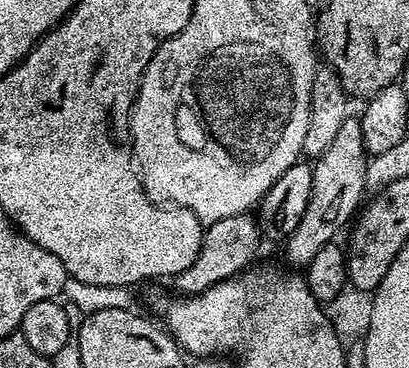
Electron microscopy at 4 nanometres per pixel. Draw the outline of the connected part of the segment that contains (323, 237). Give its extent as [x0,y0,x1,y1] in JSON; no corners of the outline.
[285,116,370,267]

